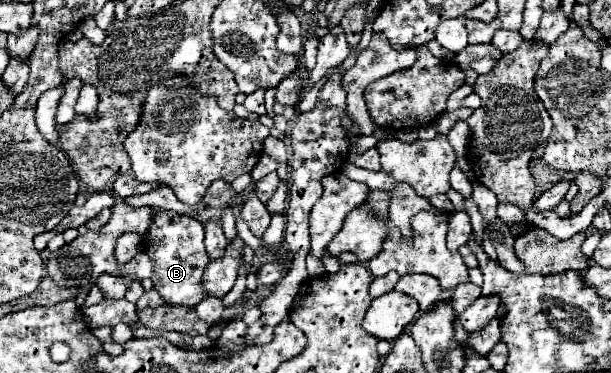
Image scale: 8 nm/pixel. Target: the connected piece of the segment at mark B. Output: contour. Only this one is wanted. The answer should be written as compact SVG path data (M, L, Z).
M154 209L150 219L152 219L150 229L142 243L154 263L154 271L150 277L154 289L162 295L162 299L168 305L196 307L202 299L208 297L200 285L200 277L206 265L210 263L208 253L204 249L204 225L194 217L178 215L174 211L162 211L162 209Z

